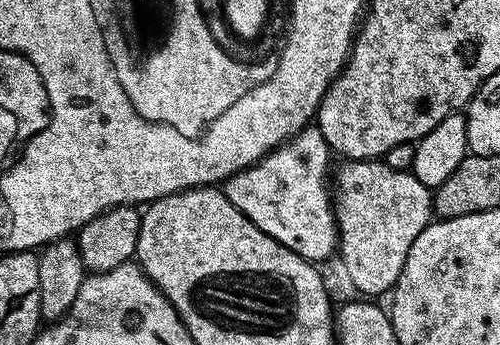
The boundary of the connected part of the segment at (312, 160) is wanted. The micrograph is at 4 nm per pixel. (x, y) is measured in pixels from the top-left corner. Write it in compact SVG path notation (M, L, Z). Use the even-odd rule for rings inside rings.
M307 126L256 164L229 177L222 191L254 226L304 260L321 262L338 248L330 188L324 185L330 149L319 126Z

